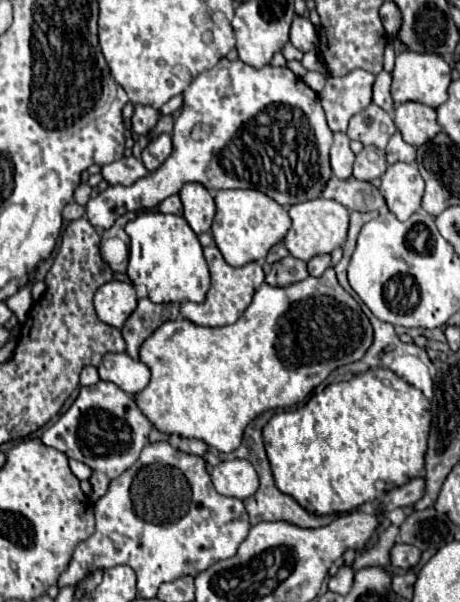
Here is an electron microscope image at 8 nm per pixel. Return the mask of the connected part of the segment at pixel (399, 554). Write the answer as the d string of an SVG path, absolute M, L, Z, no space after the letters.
M397 543L391 551L391 565L401 567L401 569L411 569L419 563L421 559L421 551L415 549L413 545L405 545L405 543Z

